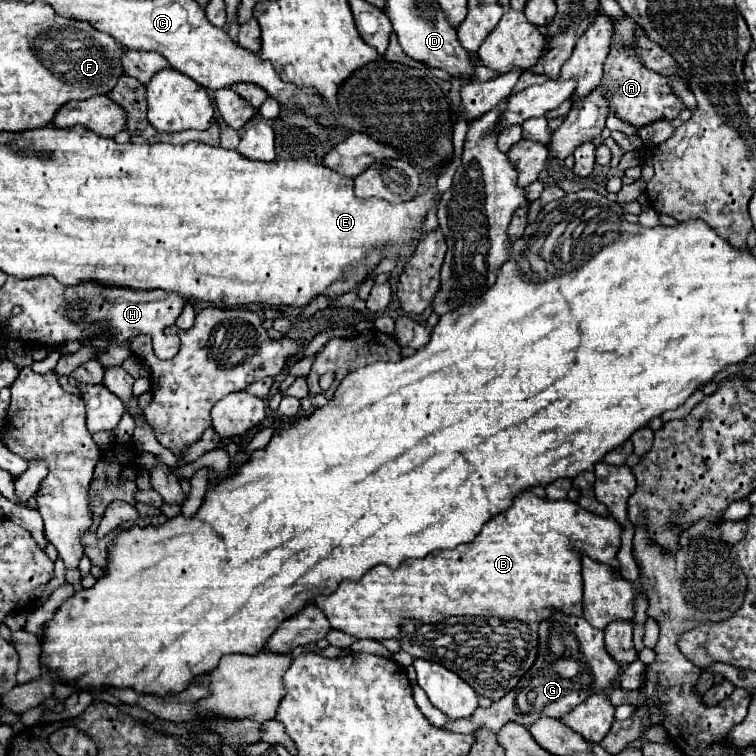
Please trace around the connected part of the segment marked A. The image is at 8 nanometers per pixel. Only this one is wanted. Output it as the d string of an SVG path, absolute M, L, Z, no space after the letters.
M625 15L623 19L613 21L613 39L611 39L611 53L605 61L605 73L601 83L609 83L609 115L619 117L621 121L633 127L647 127L655 121L673 121L685 109L683 101L673 93L671 83L667 77L647 69L637 53L629 53L637 39L637 21Z

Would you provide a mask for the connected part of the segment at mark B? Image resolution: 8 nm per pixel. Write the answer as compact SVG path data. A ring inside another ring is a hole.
M523 491L513 505L487 521L473 543L449 551L435 551L423 559L409 559L395 571L377 565L359 581L343 581L329 597L315 597L315 605L329 617L333 629L359 639L397 639L401 649L415 659L441 663L457 673L473 691L493 701L505 697L531 669L539 651L537 627L553 611L583 615L581 557L589 555L597 563L611 565L619 573L617 551L621 547L621 523L581 509L571 501L545 501Z

